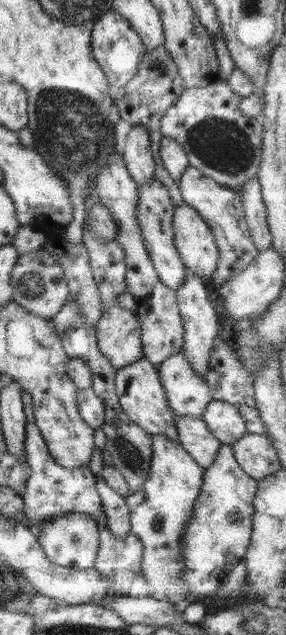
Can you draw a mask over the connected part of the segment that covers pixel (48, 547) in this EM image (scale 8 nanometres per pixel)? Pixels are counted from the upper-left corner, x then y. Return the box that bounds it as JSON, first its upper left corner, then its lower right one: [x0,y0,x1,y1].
[34,512,99,569]

